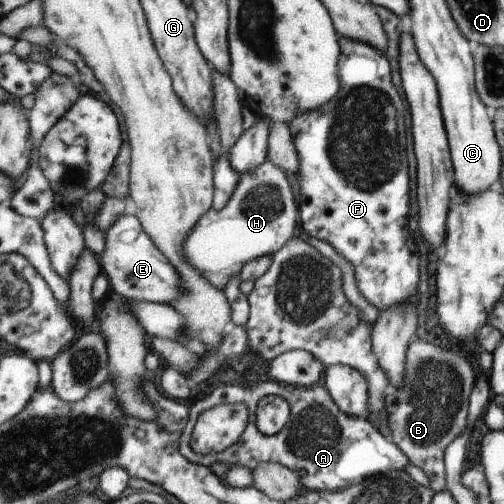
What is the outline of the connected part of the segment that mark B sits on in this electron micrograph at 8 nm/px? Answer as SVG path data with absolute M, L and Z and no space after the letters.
M421 334L413 338L408 344L403 386L390 389L384 400L389 415L389 438L400 447L409 463L425 474L434 493L445 489L443 450L467 426L467 398L473 384L473 370L466 356L451 352L453 349L453 346L447 349L433 346Z

